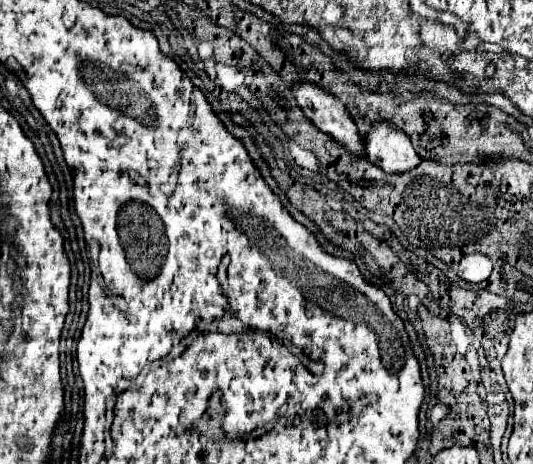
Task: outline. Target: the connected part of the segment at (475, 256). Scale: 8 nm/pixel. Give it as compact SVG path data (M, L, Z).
M471 253L459 261L457 275L469 283L481 283L491 275L491 269L493 269L493 263L489 257L479 255L479 253Z

